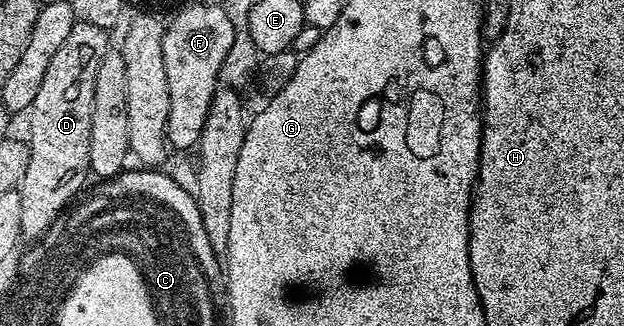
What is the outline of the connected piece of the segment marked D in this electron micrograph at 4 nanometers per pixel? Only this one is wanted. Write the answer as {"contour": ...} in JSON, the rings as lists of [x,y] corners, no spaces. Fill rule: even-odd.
{"contour":[[[83,20],[75,22],[71,32],[68,33],[67,40],[60,45],[60,51],[54,55],[51,64],[48,65],[48,70],[44,73],[44,82],[40,82],[40,91],[36,93],[36,102],[32,102],[30,107],[28,170],[16,190],[20,194],[20,220],[24,220],[24,226],[32,226],[32,237],[46,236],[53,224],[55,227],[56,221],[75,199],[73,196],[85,186],[86,176],[91,175],[88,142],[92,138],[92,98],[96,95],[96,73],[100,62],[104,59],[104,54],[112,48],[106,36],[109,36],[107,29],[92,26],[92,22]]]}

